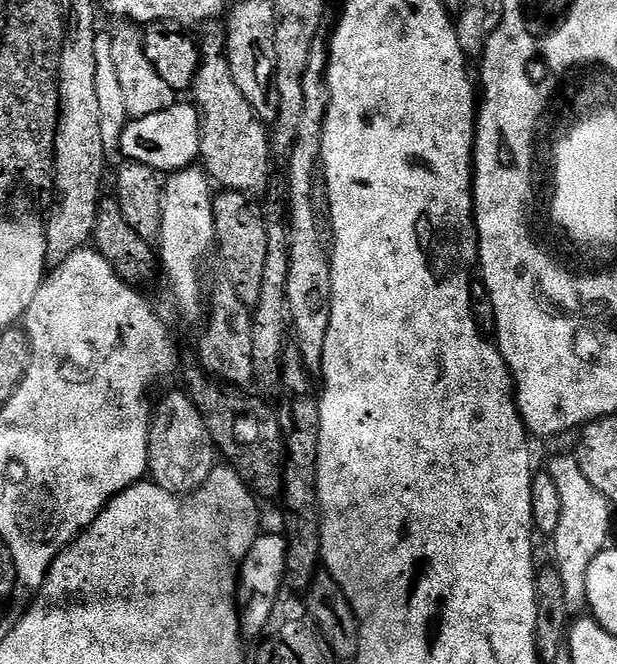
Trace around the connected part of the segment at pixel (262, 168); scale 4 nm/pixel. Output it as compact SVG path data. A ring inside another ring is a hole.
M208 35L198 46L198 63L190 89L194 103L201 115L200 118L200 154L202 168L213 181L220 183L221 189L229 192L246 192L257 194L268 184L268 160L273 159L270 132L265 121L256 117L256 112L242 98L242 90L234 83L234 74L230 74L230 62L226 55L226 42L220 35Z

